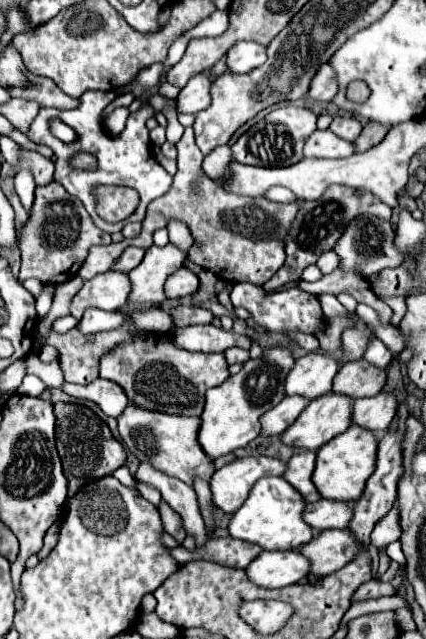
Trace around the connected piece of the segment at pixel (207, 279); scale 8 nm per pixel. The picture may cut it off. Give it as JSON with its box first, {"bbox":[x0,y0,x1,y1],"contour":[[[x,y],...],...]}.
{"bbox":[184,260,218,304],"contour":[[[185,260],[184,267],[189,268],[191,271],[195,272],[199,278],[200,286],[199,292],[195,294],[195,304],[199,304],[199,302],[203,302],[203,300],[207,300],[209,296],[213,296],[213,294],[215,294],[215,290],[213,290],[213,284],[216,284],[218,280],[215,274],[209,270],[205,270],[190,260]]]}

